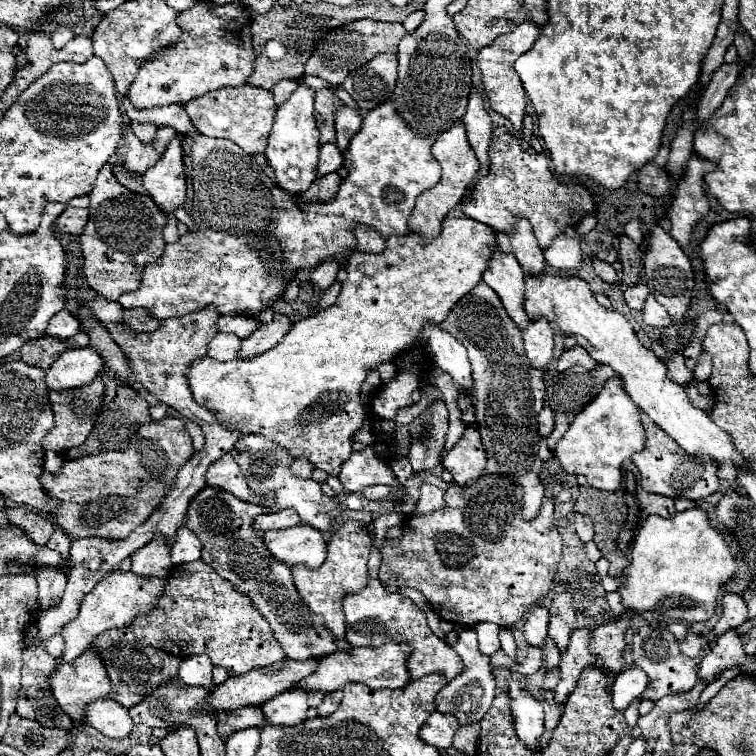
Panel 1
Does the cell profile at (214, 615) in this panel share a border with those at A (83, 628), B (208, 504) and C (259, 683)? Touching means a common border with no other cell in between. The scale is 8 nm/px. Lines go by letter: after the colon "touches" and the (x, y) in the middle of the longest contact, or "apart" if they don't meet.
A: touches (155, 604)
B: touches (257, 611)
C: touches (258, 667)

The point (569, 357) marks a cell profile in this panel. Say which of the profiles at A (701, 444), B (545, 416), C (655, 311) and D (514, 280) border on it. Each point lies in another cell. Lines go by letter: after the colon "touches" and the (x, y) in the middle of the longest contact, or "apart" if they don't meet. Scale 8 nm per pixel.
A: touches (588, 353)
B: apart
C: apart
D: apart

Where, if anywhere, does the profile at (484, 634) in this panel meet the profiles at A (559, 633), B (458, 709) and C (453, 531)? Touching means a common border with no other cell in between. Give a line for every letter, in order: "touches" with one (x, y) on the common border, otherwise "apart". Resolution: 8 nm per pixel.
A: apart
B: touches (477, 644)
C: touches (488, 621)

